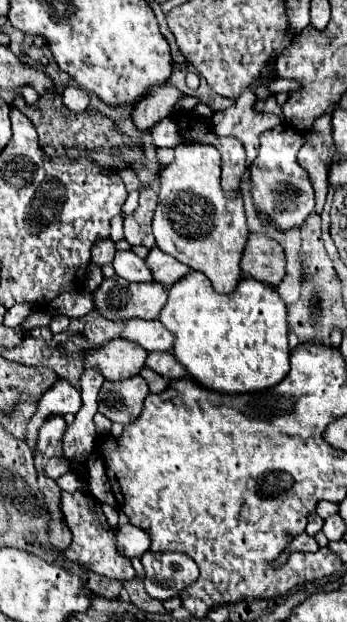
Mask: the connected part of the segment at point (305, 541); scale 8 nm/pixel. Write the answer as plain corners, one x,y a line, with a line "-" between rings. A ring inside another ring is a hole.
303,532
291,540
291,544
280,555
278,561
281,564
285,563
292,552
317,552
317,550
319,550
317,542

